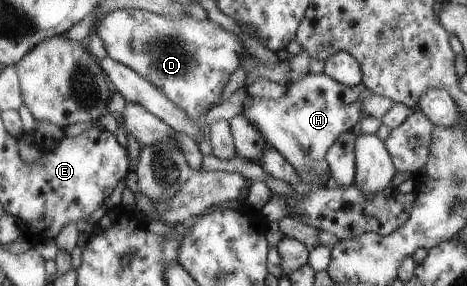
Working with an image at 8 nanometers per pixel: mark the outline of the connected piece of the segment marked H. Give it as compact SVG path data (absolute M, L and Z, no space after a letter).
M307 73L303 79L286 87L285 95L275 100L247 96L239 115L295 169L301 181L314 188L319 181L330 177L326 152L335 139L350 131L357 121L368 118L366 112L362 113L362 100L370 92L361 83L349 87L330 79L325 73Z

